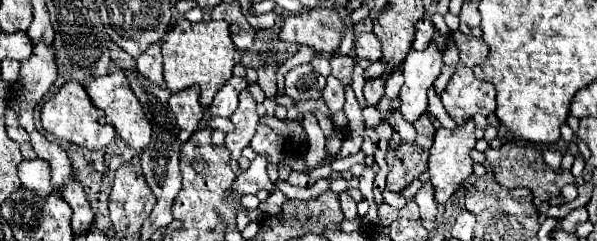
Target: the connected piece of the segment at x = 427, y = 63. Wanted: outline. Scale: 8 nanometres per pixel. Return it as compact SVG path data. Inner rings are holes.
M434 35L432 43L424 51L410 49L404 59L404 85L400 91L400 113L408 123L414 123L422 113L428 111L428 89L440 75L442 49L446 47L446 37Z

